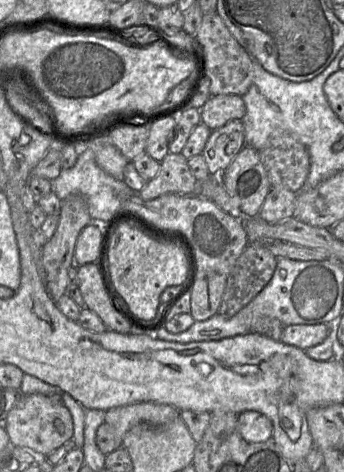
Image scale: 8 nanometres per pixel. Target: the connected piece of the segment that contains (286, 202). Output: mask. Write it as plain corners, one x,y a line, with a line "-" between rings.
273,187
267,194
258,217
268,223
294,217
297,193
282,187

